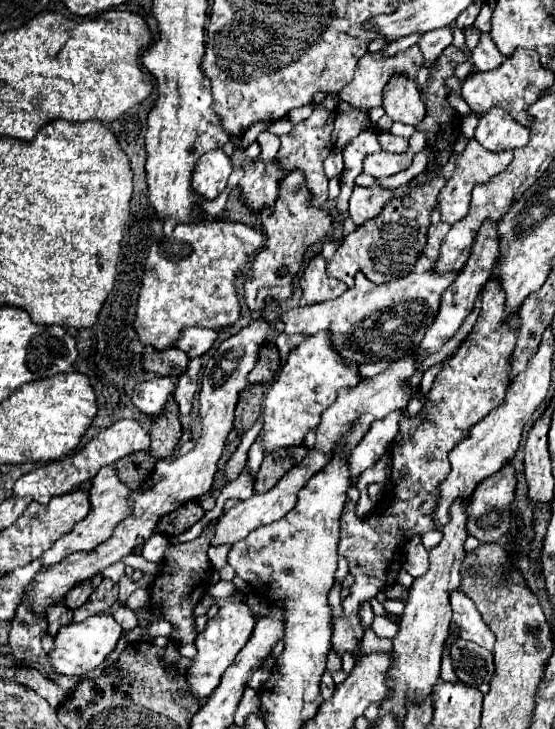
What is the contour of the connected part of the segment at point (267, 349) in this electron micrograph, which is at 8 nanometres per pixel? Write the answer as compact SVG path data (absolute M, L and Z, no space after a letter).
M268 342L260 350L260 360L256 362L256 368L250 372L248 380L250 380L250 384L266 384L266 382L270 382L274 378L278 368L280 368L278 348L276 348L276 344Z

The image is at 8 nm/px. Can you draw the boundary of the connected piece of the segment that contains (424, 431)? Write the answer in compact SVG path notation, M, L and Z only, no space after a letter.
M490 278L488 284L482 290L482 308L478 314L478 322L474 330L468 336L470 346L468 348L458 348L458 352L444 362L444 368L438 372L432 388L426 394L426 402L416 418L404 416L400 420L400 434L394 436L392 446L390 446L390 462L392 462L392 472L390 478L384 486L384 496L380 502L374 506L374 510L366 518L356 516L356 504L352 500L346 502L344 516L342 516L342 536L340 536L340 546L338 554L348 560L350 574L354 576L354 586L350 588L350 596L342 600L344 606L344 616L334 618L334 634L332 634L332 648L342 656L344 652L352 652L356 644L362 640L362 626L358 618L358 606L364 600L370 600L378 594L378 590L388 588L390 584L396 582L398 572L402 568L402 556L404 556L404 546L406 542L416 536L424 534L428 530L436 530L432 524L432 510L438 500L438 484L448 476L450 464L448 464L448 452L468 436L470 428L484 420L492 408L496 408L504 400L504 392L510 384L508 380L508 358L516 346L516 336L518 336L518 314L514 314L506 324L500 324L504 318L504 292L498 284L496 278Z

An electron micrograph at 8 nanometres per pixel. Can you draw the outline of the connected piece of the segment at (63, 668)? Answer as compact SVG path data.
M96 614L88 620L76 624L68 624L58 630L54 636L54 650L48 654L54 672L64 676L82 676L88 670L94 670L98 664L106 660L106 656L116 648L122 636L122 626L110 614Z

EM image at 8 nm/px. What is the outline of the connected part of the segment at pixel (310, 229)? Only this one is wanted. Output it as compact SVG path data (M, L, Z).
M290 172L280 182L280 194L274 204L274 210L262 210L262 230L264 230L264 248L250 262L250 270L244 274L244 300L250 310L262 310L266 298L286 300L292 296L292 280L302 266L302 260L310 246L316 242L328 240L334 232L330 214L322 208L308 204L310 194L304 188L304 174Z

